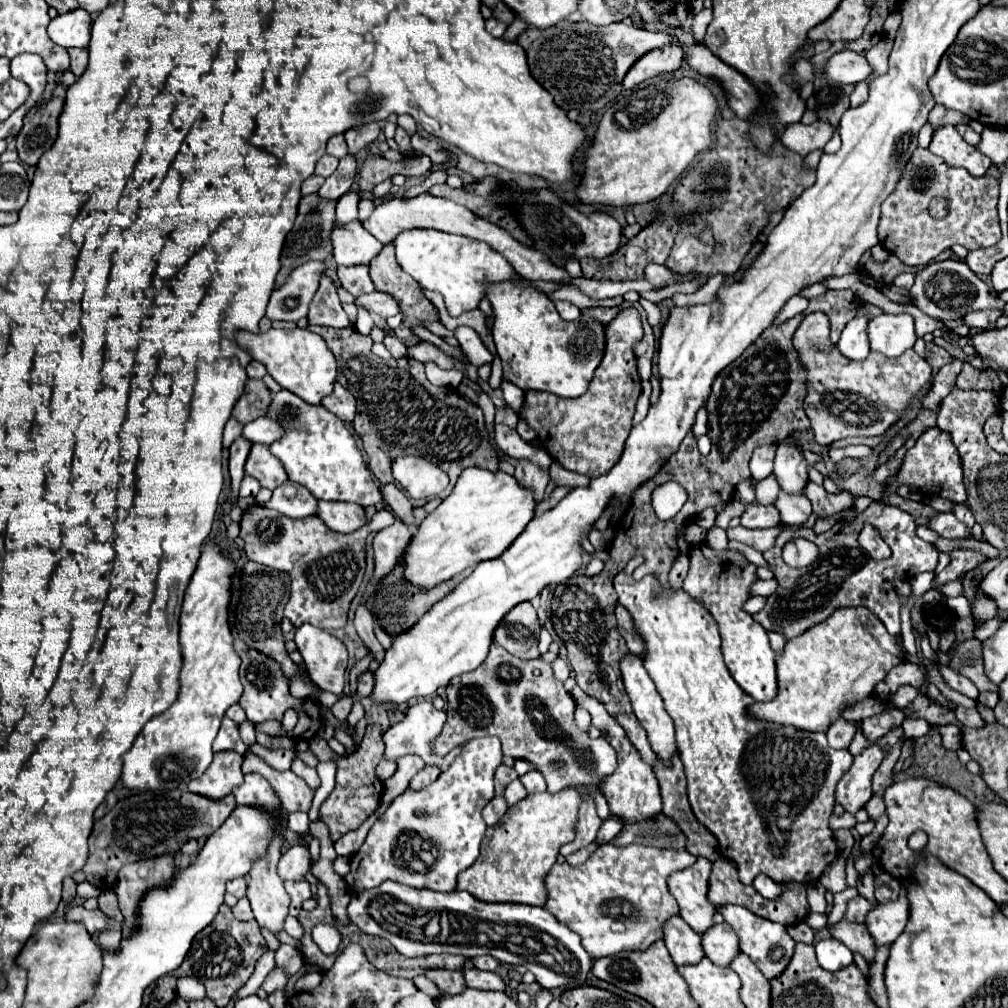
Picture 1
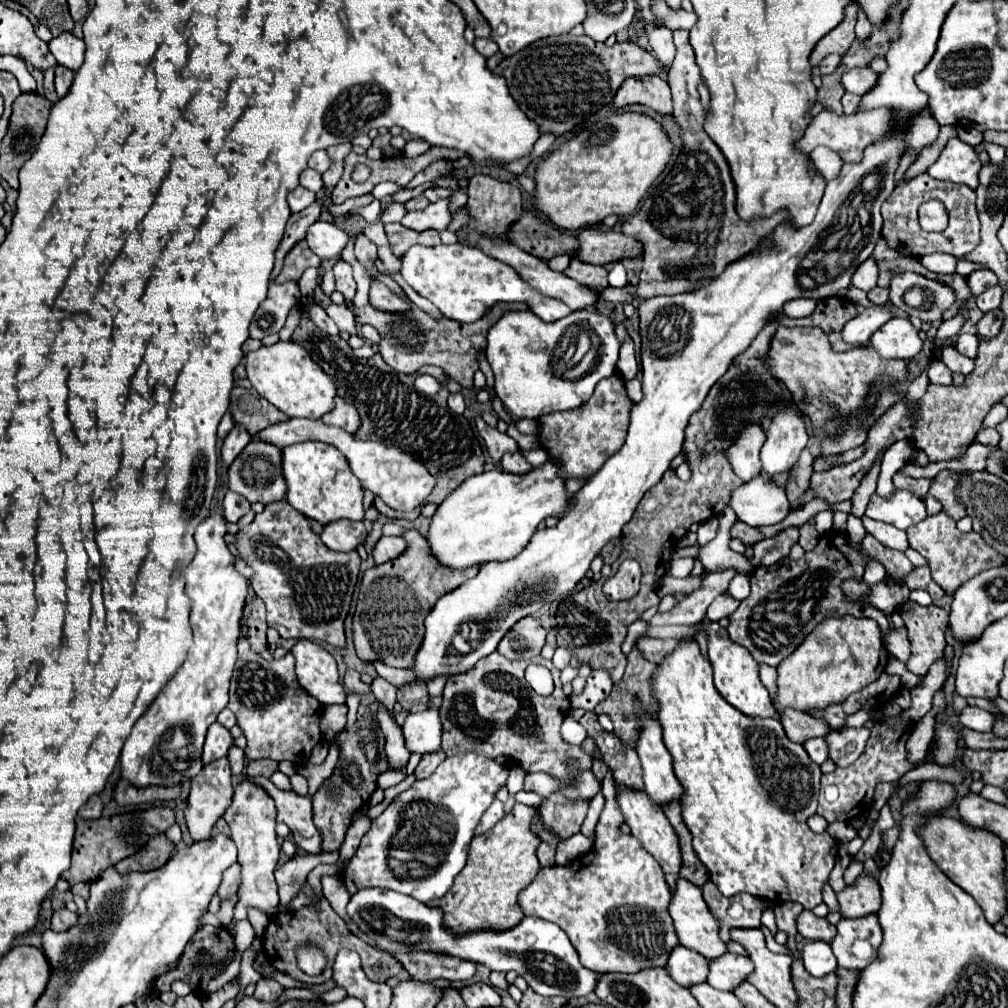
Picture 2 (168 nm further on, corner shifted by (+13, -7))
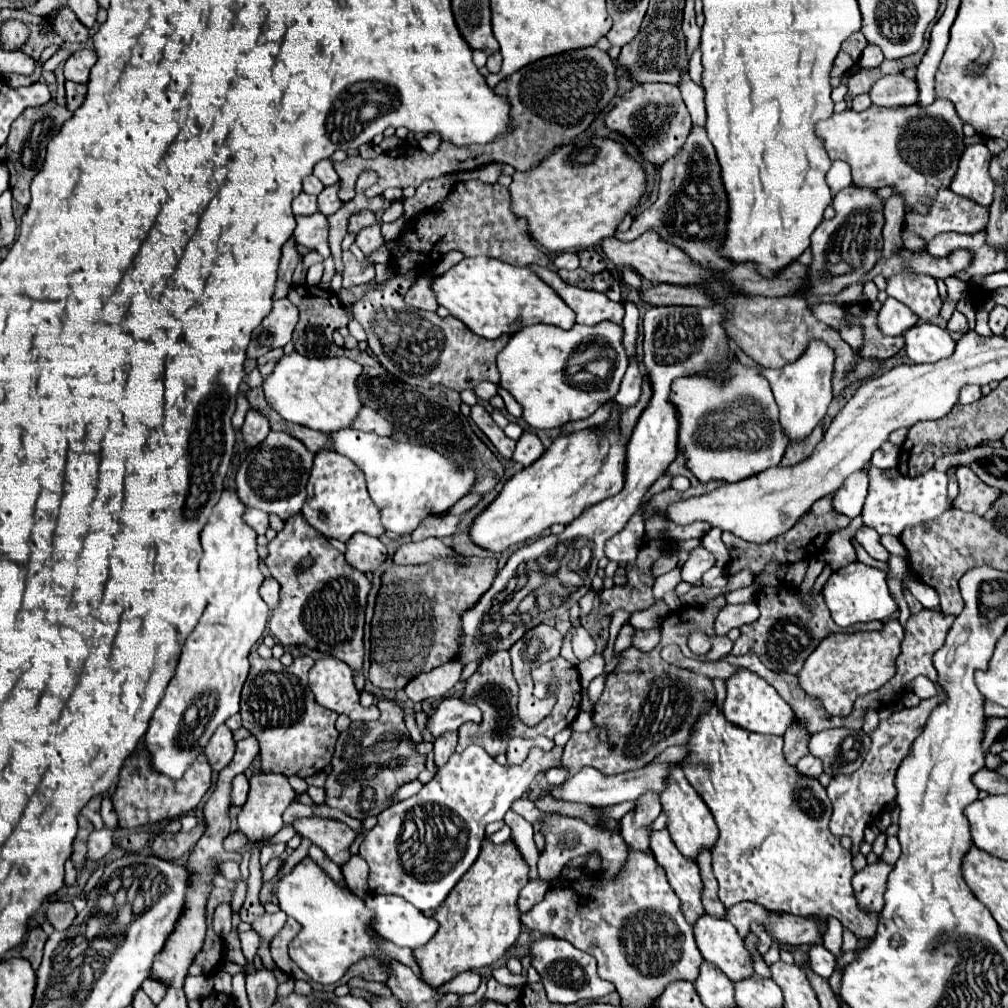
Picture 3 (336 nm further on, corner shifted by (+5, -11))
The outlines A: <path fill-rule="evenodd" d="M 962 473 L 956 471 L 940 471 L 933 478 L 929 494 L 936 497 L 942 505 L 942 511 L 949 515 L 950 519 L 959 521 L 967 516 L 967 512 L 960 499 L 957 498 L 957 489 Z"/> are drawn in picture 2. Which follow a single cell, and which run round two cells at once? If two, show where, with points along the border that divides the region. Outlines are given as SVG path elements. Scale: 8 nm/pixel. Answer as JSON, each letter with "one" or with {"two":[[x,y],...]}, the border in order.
{"A":"one"}

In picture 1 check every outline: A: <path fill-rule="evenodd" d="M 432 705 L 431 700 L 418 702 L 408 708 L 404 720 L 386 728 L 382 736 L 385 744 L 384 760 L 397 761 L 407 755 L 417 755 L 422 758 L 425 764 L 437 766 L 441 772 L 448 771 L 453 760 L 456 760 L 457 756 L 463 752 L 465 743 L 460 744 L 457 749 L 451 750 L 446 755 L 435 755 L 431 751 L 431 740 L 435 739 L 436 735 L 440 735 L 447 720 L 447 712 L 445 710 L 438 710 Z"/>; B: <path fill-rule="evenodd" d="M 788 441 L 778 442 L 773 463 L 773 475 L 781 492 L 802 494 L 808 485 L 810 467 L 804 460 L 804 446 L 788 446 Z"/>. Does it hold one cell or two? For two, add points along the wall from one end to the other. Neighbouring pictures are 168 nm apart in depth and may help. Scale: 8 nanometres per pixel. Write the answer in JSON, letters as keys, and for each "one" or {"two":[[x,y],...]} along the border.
{"A":"one","B":"one"}

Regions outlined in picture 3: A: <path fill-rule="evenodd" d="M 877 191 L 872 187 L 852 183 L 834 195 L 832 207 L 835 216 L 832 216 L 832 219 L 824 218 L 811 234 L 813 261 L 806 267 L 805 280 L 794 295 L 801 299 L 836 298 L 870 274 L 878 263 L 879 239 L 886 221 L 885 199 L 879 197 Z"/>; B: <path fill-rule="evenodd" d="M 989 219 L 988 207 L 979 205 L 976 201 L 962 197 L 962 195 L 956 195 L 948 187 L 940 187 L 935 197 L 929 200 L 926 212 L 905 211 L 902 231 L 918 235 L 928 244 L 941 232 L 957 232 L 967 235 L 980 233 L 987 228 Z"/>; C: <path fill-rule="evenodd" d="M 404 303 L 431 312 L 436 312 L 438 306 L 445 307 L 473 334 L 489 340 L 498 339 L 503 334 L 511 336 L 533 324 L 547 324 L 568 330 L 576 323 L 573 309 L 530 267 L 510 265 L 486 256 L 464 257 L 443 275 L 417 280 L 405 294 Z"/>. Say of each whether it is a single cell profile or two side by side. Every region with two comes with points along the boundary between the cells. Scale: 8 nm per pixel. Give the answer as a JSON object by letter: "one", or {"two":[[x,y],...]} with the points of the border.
{"A":"one","B":"one","C":{"two":[[432,277],[430,289],[438,305]]}}

